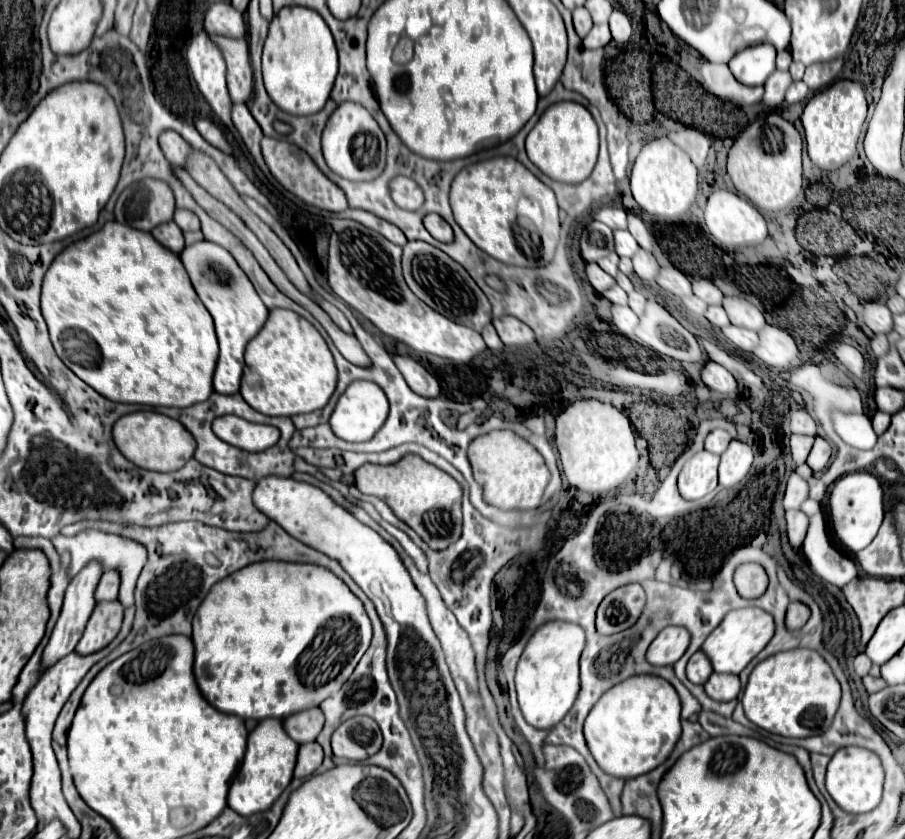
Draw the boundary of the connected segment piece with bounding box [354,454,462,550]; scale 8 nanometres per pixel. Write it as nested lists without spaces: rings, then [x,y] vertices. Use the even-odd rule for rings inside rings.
[[[406,454],[396,464],[360,466],[360,470],[356,470],[354,476],[356,476],[354,484],[362,494],[372,494],[382,498],[402,522],[406,522],[412,530],[416,530],[422,536],[422,540],[430,548],[444,550],[460,538],[462,488],[450,474],[446,474],[438,466],[428,464],[416,454]]]

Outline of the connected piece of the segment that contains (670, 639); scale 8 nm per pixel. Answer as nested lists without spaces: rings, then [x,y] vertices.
[[[666,626],[650,644],[646,660],[654,666],[674,664],[688,648],[690,634],[682,626]]]

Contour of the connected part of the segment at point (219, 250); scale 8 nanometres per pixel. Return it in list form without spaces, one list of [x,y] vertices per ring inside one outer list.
[[[202,240],[192,246],[186,246],[180,258],[190,274],[194,290],[198,292],[202,304],[208,308],[216,324],[216,336],[220,342],[220,358],[214,372],[214,390],[220,394],[236,394],[240,390],[240,378],[244,368],[244,348],[250,342],[250,338],[254,338],[264,326],[268,318],[268,308],[256,294],[244,270],[236,264],[234,256],[226,248],[214,242]]]

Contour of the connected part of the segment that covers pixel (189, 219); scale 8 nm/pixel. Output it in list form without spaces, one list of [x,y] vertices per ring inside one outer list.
[[[176,210],[174,222],[186,232],[186,230],[200,230],[200,220],[194,212],[190,210]]]

